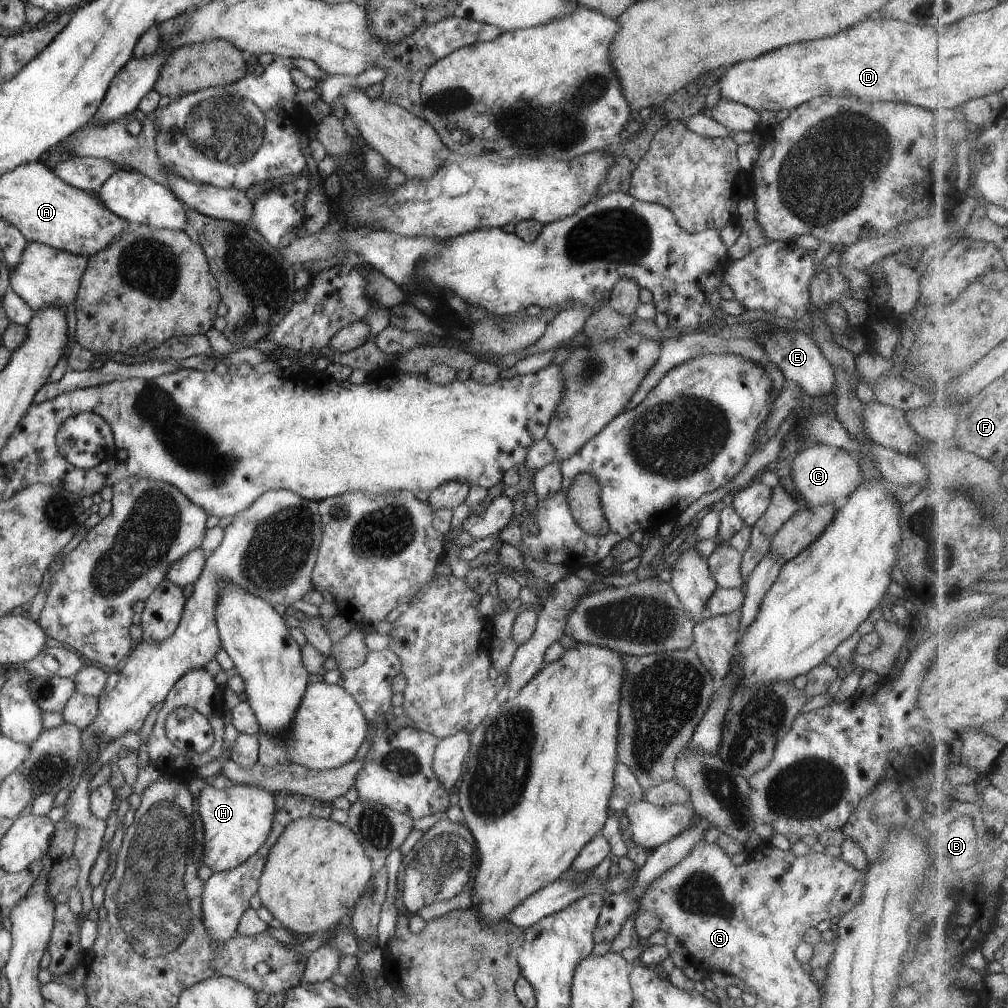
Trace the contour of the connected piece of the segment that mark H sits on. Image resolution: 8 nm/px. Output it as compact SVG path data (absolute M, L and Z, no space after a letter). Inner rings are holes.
M233 783L229 788L217 790L208 784L201 790L197 810L203 822L204 864L218 872L237 867L265 843L272 828L276 801L273 793L259 787Z

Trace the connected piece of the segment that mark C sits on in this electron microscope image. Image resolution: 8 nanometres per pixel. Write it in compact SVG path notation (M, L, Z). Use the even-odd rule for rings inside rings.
M821 444L797 452L791 464L790 476L801 499L808 505L818 506L837 505L844 501L862 478L855 456L845 450Z

